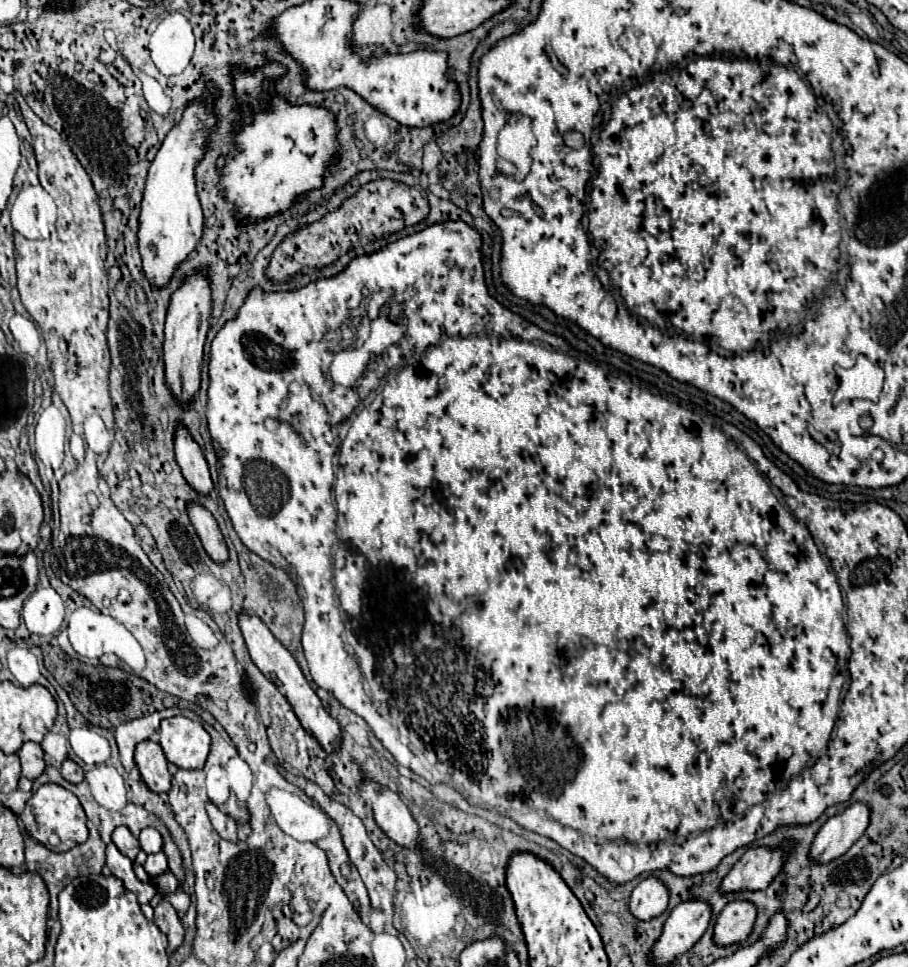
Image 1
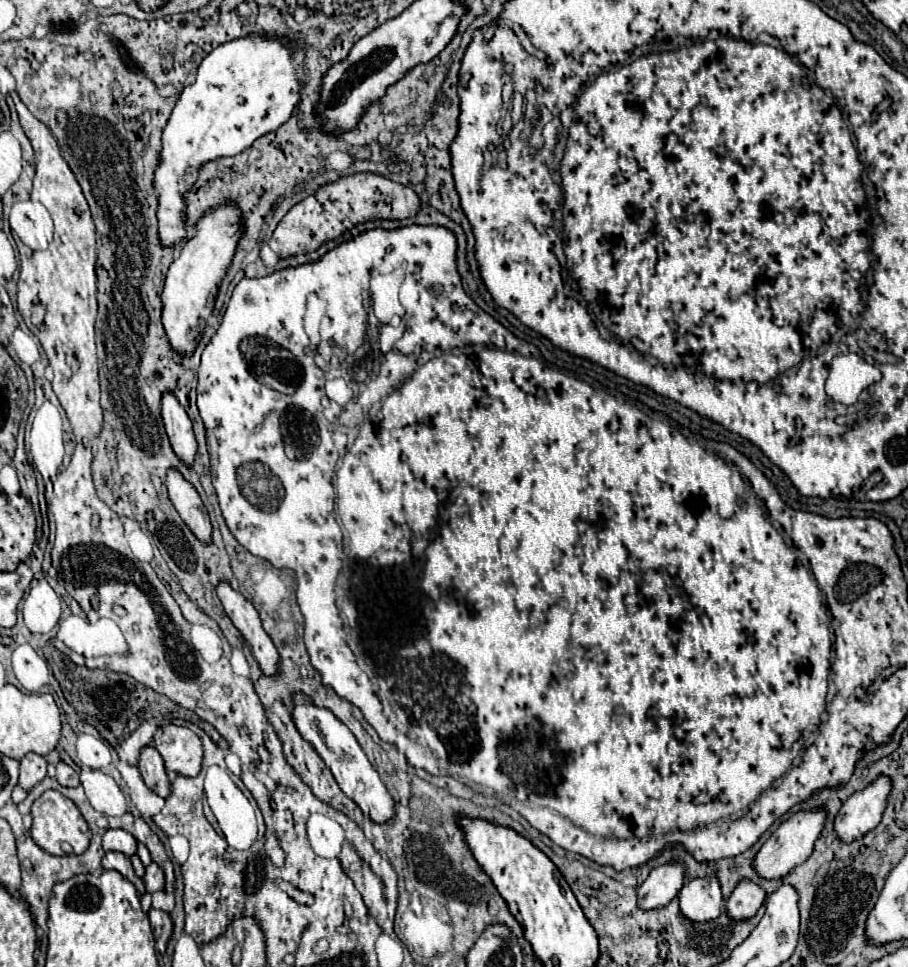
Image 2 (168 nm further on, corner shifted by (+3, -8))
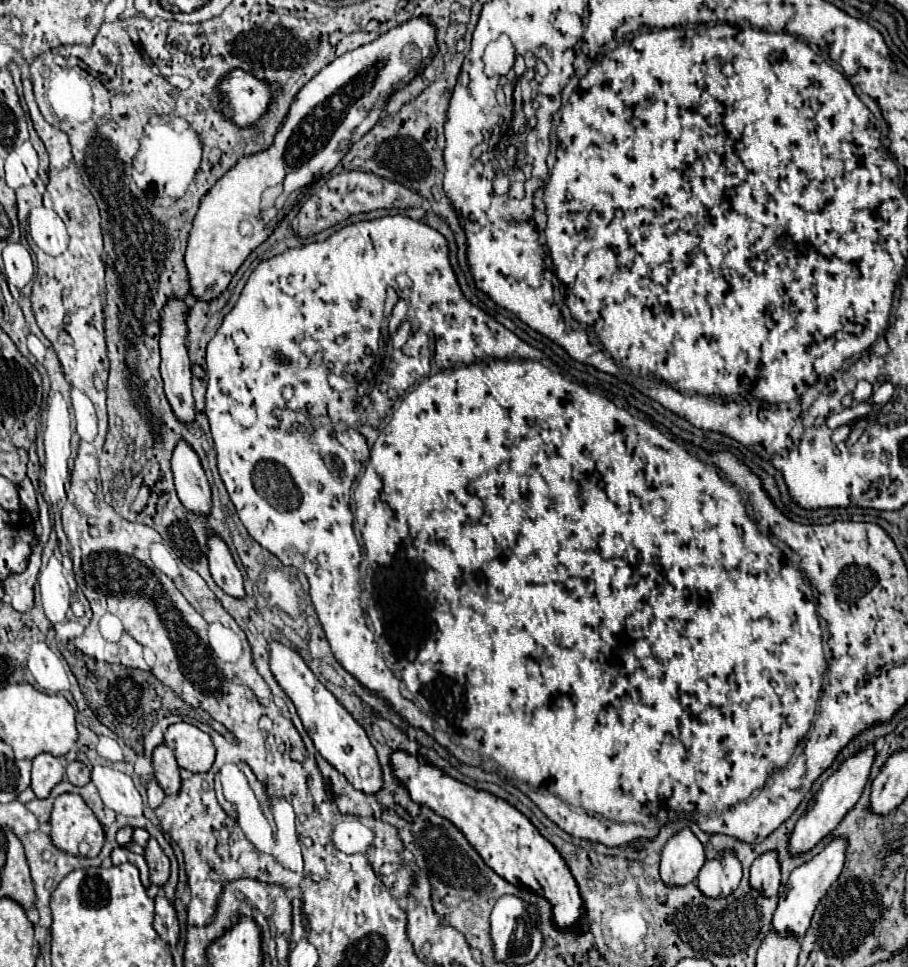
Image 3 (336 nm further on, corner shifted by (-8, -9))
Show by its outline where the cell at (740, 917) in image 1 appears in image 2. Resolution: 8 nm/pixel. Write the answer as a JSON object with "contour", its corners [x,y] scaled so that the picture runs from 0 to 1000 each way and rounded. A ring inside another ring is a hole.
{"contour":[[[816,909],[816,913],[807,919],[801,930],[801,944],[807,950],[825,950],[829,948],[843,932],[843,921],[836,913],[825,909]]]}

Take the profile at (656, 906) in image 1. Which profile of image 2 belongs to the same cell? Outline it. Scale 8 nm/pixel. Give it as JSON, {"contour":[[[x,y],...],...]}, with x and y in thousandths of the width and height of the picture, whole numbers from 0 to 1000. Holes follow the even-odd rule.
{"contour":[[[750,890],[732,892],[717,899],[715,907],[704,915],[704,938],[726,940],[732,938],[754,913],[754,895]]]}

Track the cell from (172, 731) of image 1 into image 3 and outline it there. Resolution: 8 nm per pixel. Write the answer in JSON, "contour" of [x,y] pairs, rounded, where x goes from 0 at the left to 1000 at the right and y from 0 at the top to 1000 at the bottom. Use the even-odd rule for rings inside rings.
{"contour":[[[189,749],[181,759],[181,769],[194,778],[194,788],[203,796],[225,800],[236,790],[233,763],[211,749]]]}

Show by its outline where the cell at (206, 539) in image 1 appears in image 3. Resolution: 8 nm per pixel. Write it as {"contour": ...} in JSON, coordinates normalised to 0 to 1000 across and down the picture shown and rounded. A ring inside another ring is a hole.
{"contour":[[[198,457],[192,463],[189,488],[192,488],[194,509],[203,525],[218,534],[231,534],[233,525],[231,503],[216,467],[205,457]]]}

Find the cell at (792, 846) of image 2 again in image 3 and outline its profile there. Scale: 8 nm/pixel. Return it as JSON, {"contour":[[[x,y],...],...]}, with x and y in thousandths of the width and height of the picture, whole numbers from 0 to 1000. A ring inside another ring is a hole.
{"contour":[[[954,774],[952,778],[947,778],[945,782],[938,782],[934,784],[925,794],[923,798],[919,798],[903,815],[903,819],[896,823],[894,827],[894,834],[890,836],[890,840],[877,850],[874,858],[872,858],[872,865],[870,865],[870,871],[868,871],[868,881],[870,885],[881,885],[890,879],[894,879],[903,869],[907,869],[916,858],[921,858],[921,854],[927,850],[927,846],[934,842],[934,838],[941,836],[941,831],[945,829],[945,825],[949,823],[949,817],[952,817],[952,811],[956,807],[956,800],[958,800],[958,792],[960,792],[960,786],[963,786],[963,780],[965,776],[963,774]]]}

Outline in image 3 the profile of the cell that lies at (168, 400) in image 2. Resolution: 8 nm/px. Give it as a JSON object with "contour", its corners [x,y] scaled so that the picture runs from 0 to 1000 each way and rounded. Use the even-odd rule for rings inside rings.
{"contour":[[[187,310],[185,316],[178,323],[178,345],[176,345],[176,366],[178,366],[178,393],[181,393],[181,405],[183,412],[189,420],[189,426],[194,428],[194,432],[200,438],[211,438],[216,434],[216,424],[214,424],[214,412],[211,412],[211,399],[209,399],[209,372],[207,372],[207,364],[205,364],[205,335],[203,335],[203,327],[205,327],[205,314],[198,310]]]}

